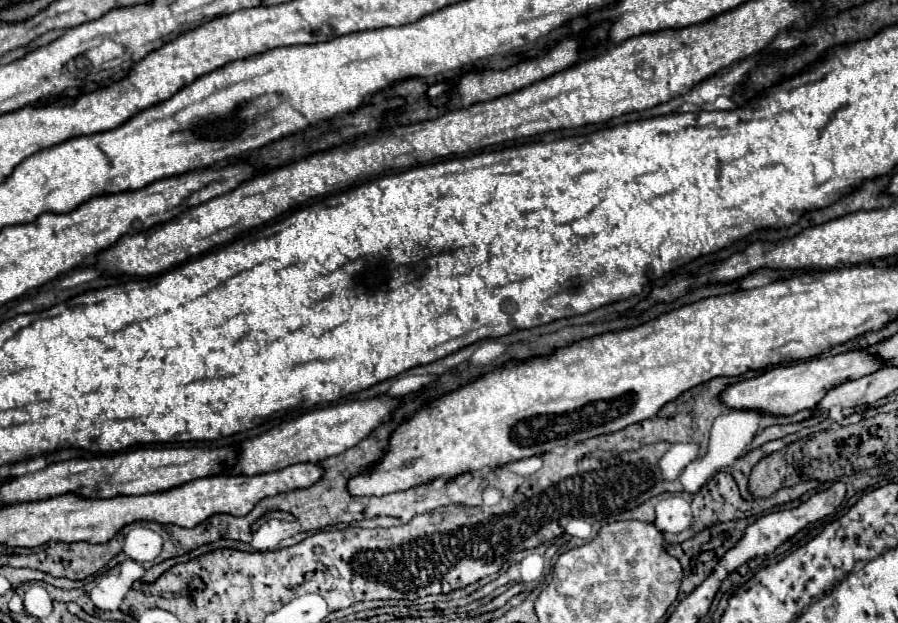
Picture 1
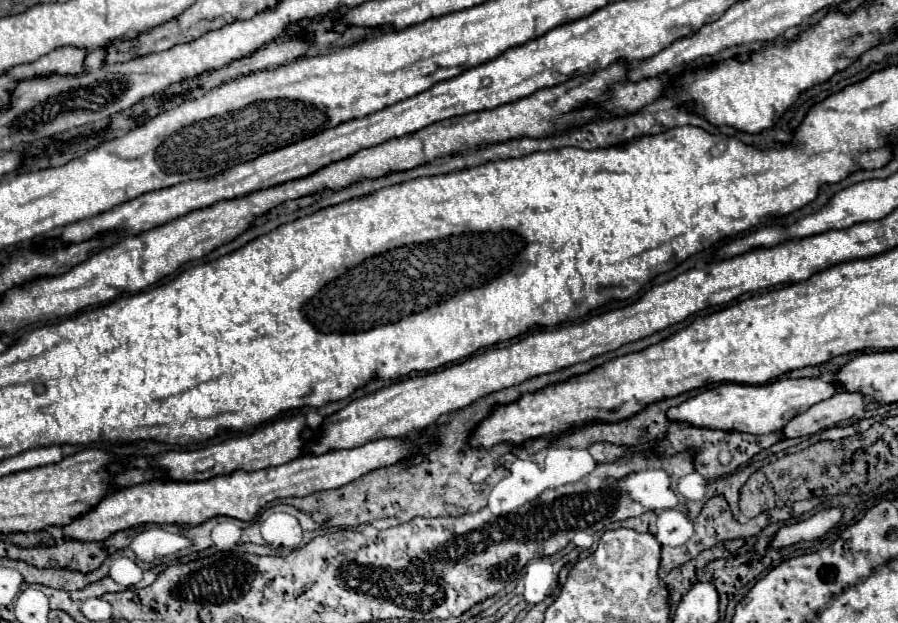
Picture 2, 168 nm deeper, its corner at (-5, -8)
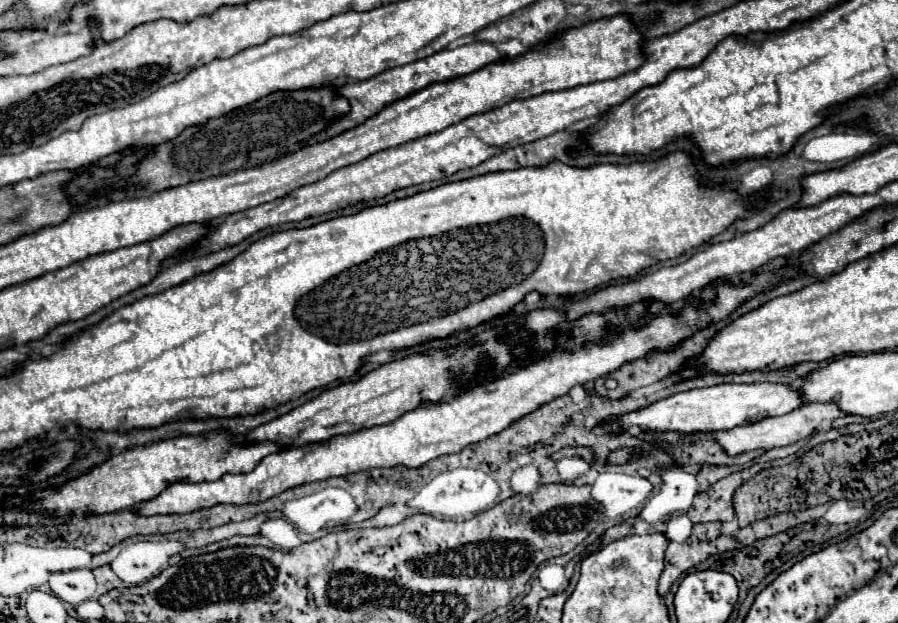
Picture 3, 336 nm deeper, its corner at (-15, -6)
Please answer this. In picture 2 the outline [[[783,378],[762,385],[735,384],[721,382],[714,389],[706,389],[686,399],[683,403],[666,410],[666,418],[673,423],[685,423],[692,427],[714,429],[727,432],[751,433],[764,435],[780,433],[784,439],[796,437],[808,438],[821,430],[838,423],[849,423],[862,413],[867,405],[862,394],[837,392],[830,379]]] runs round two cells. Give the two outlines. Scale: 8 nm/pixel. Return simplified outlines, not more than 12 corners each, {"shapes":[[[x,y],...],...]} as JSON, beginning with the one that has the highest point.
{"shapes":[[[830,379],[721,382],[666,410],[673,423],[780,433],[836,395]],[[836,392],[790,419],[784,439],[808,438],[842,421],[867,403],[862,394]]]}

